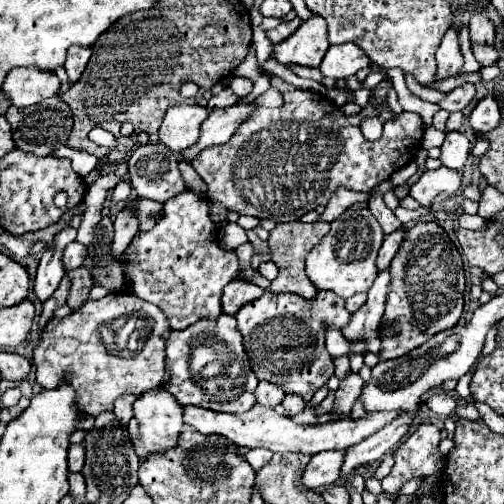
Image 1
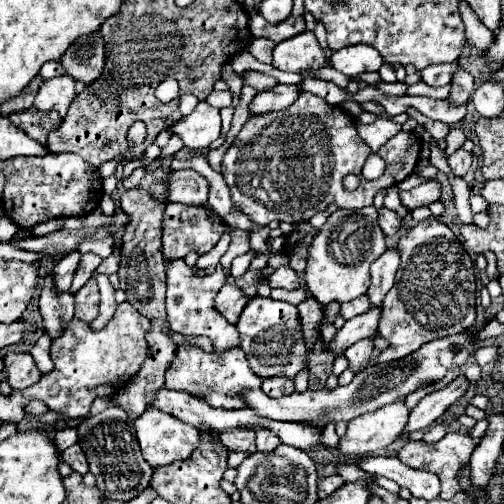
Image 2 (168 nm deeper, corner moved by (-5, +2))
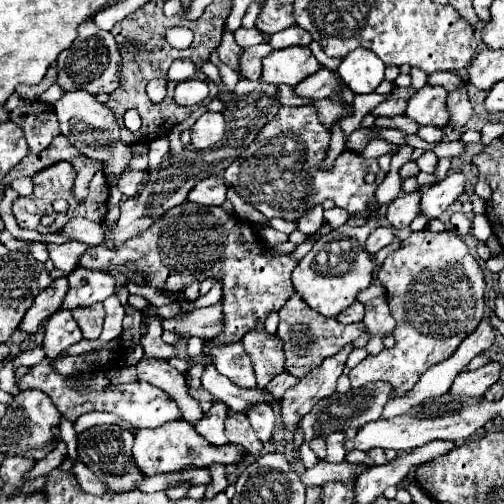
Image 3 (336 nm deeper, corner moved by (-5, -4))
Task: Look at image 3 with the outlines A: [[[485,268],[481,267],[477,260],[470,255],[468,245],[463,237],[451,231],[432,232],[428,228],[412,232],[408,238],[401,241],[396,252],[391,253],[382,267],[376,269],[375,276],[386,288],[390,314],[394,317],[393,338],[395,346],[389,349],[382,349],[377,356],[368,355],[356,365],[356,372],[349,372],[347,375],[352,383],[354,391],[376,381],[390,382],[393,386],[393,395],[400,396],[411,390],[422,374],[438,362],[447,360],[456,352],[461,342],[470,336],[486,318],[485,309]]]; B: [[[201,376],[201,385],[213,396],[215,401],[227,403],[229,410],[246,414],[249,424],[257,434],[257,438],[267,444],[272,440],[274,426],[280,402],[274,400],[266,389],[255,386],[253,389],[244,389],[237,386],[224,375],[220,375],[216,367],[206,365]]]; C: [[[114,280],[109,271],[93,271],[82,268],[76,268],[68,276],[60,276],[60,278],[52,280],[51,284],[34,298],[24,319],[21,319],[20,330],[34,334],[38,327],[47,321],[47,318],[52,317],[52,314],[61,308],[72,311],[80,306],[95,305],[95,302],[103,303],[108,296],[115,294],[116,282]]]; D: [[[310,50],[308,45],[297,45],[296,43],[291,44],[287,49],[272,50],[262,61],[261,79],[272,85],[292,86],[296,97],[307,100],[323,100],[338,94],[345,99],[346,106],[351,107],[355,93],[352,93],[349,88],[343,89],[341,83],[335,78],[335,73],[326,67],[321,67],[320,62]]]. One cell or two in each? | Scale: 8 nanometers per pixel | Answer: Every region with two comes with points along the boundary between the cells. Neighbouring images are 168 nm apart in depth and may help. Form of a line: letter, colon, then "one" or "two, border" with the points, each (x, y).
A: one
B: two, border (276, 411), (264, 399), (258, 399), (246, 413)
C: two, border (67, 276), (68, 289), (61, 302), (61, 307)
D: two, border (321, 67), (302, 79), (295, 87)

